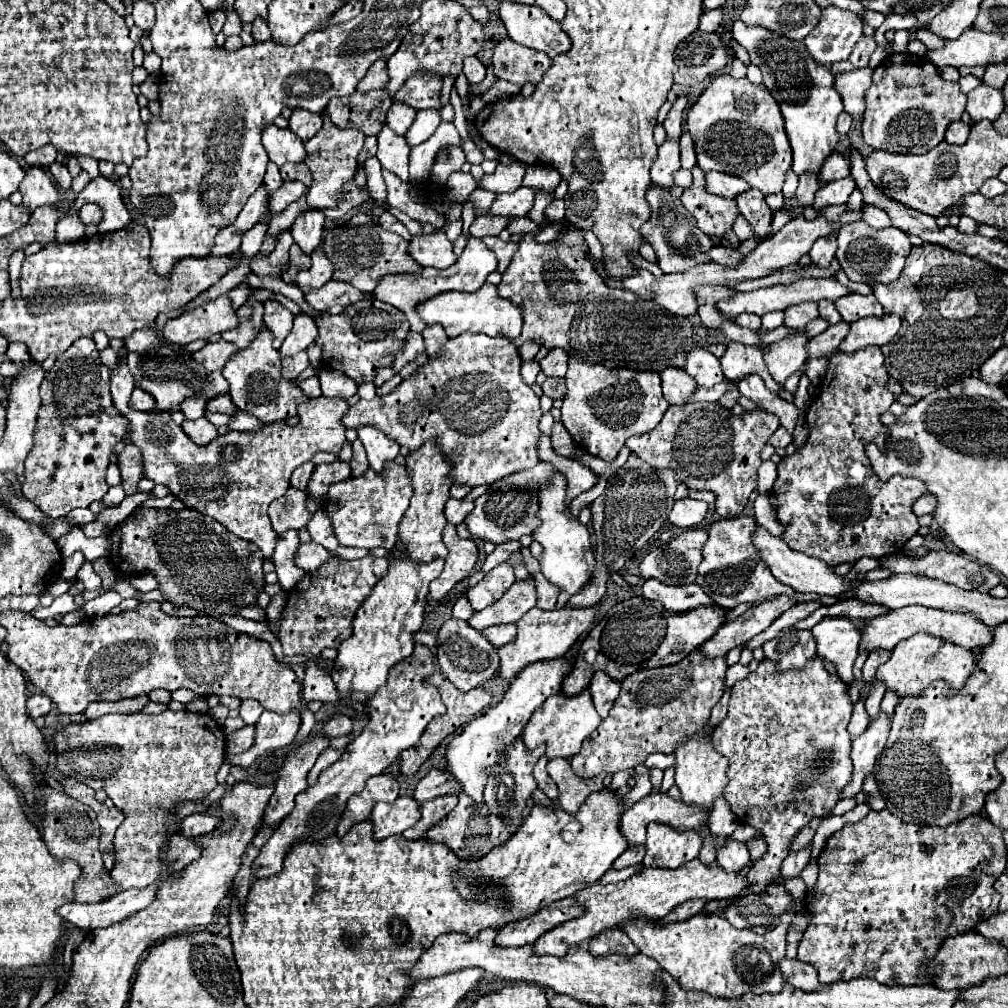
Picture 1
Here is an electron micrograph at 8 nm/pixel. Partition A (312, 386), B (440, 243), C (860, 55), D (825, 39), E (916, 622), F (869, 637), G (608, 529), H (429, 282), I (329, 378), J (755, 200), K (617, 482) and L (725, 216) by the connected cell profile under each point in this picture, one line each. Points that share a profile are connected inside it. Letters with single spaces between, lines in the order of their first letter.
A
B
C
D
E F
G K
H
I
J
L

